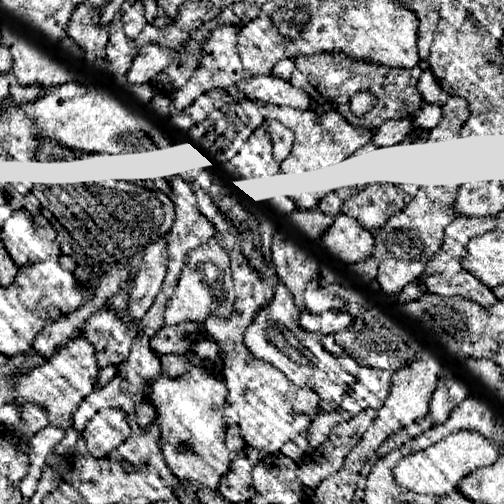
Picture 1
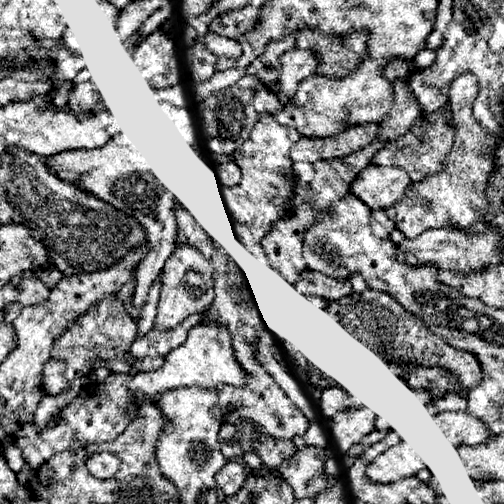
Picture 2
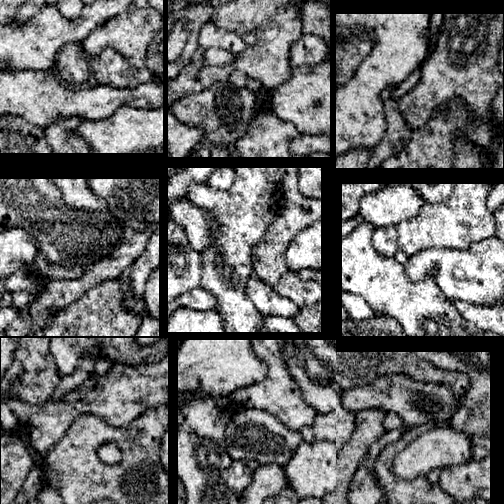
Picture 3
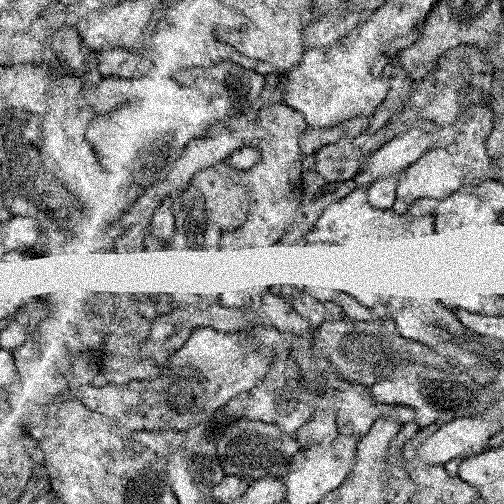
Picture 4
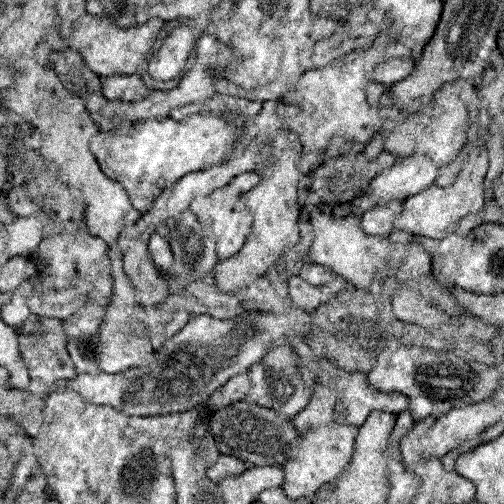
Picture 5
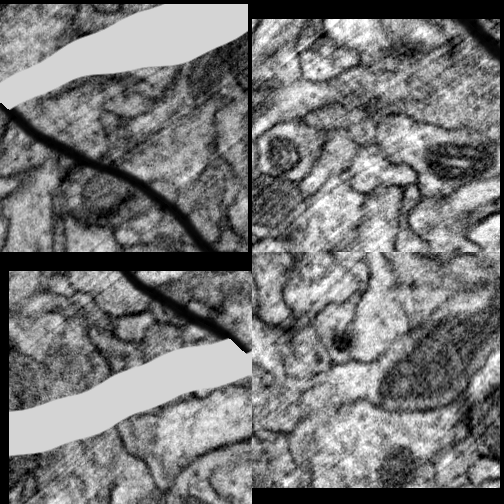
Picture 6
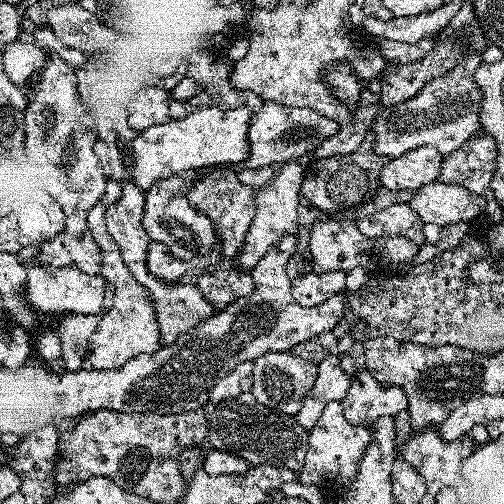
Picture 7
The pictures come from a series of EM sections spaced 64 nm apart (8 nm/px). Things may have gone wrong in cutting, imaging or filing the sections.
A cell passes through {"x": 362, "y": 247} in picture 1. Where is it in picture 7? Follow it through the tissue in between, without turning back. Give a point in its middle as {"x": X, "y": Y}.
{"x": 416, "y": 168}

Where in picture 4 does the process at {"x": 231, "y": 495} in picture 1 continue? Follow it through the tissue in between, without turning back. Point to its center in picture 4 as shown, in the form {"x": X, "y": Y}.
{"x": 232, "y": 488}

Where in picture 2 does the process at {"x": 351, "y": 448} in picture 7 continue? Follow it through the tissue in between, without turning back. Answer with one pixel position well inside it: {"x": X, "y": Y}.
{"x": 305, "y": 474}

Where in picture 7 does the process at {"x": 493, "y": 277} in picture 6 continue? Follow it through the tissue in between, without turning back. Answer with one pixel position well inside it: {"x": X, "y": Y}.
{"x": 222, "y": 288}

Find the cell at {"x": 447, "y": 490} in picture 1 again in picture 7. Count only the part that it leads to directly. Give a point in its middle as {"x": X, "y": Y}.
{"x": 484, "y": 410}

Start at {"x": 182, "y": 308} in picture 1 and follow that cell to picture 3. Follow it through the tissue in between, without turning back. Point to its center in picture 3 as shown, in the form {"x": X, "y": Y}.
{"x": 174, "y": 268}

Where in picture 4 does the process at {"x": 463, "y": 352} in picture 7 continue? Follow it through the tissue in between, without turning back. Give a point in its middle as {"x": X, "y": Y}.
{"x": 440, "y": 397}

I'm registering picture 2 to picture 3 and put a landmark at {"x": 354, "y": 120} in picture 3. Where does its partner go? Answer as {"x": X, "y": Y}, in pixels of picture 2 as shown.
{"x": 354, "y": 102}

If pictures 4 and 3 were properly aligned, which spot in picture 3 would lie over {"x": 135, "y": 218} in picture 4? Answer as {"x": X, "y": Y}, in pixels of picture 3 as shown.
{"x": 122, "y": 252}

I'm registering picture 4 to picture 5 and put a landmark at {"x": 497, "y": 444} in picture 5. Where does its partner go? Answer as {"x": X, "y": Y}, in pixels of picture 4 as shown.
{"x": 501, "y": 450}

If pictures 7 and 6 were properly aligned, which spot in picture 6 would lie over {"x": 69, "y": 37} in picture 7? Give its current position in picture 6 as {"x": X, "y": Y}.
{"x": 78, "y": 282}

